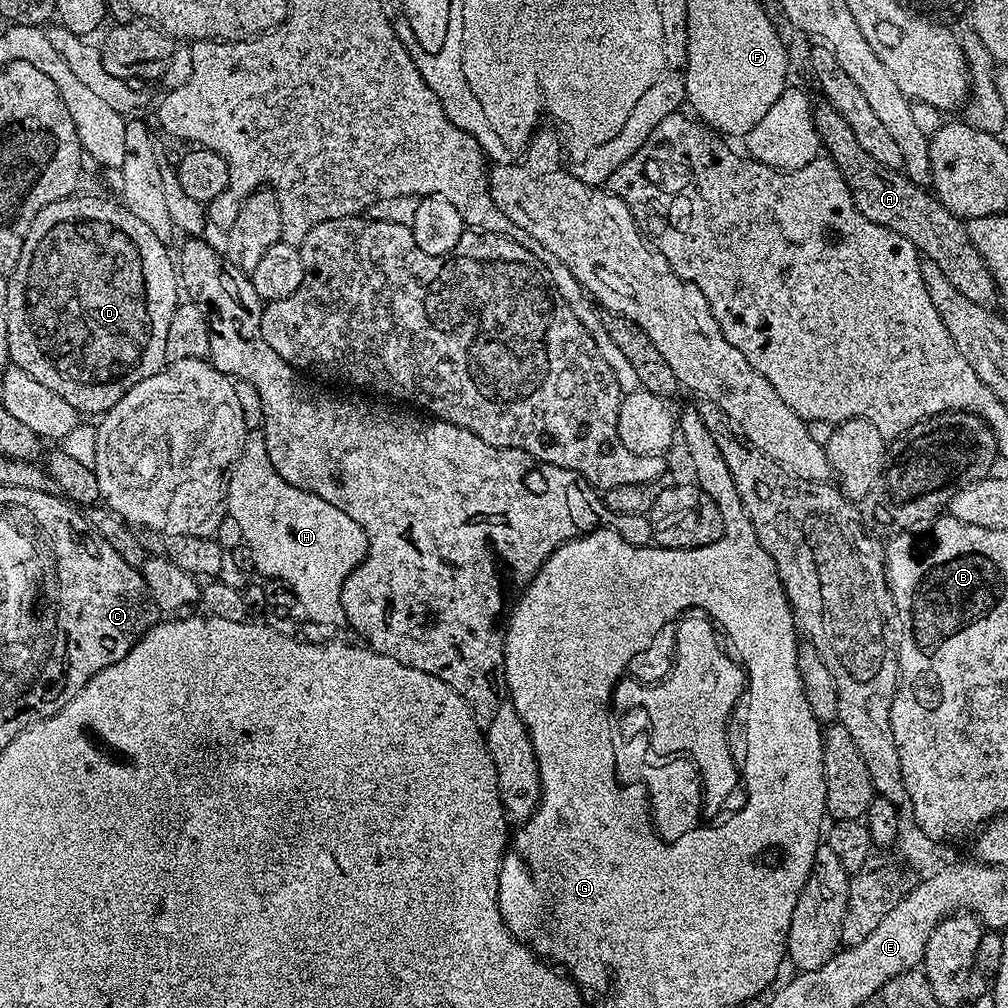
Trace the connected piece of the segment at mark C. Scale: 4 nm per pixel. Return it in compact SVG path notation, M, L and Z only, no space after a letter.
M32 490L28 493L28 501L31 509L37 515L38 534L34 534L34 548L32 550L32 561L36 561L36 572L46 572L50 579L50 603L56 608L56 612L60 612L60 628L64 628L64 632L68 632L68 636L64 636L64 644L96 644L96 648L100 648L100 652L104 652L104 665L109 668L114 662L118 662L122 658L126 658L126 654L140 640L140 637L148 631L149 627L158 620L158 609L156 603L150 598L150 594L146 590L146 582L144 575L139 568L130 566L130 562L125 562L118 554L114 554L114 546L110 546L110 542L106 542L100 537L94 529L88 525L88 521L84 519L83 511L77 510L67 499L61 498L59 495L51 493L40 493L38 490Z

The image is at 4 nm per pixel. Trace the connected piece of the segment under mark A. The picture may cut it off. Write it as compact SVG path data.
M824 102L821 105L821 108L819 105L812 109L818 138L827 159L834 161L844 175L857 210L870 218L870 222L878 222L878 226L886 226L902 234L902 238L909 240L925 261L936 264L938 270L942 270L946 282L950 282L958 294L966 294L966 298L975 304L991 305L996 296L996 280L984 261L985 253L972 241L968 224L946 210L946 206L942 206L927 187L915 184L903 171L883 168L874 162L874 158L858 146L858 138L854 138L854 130L850 130L846 118L842 118L831 104Z

